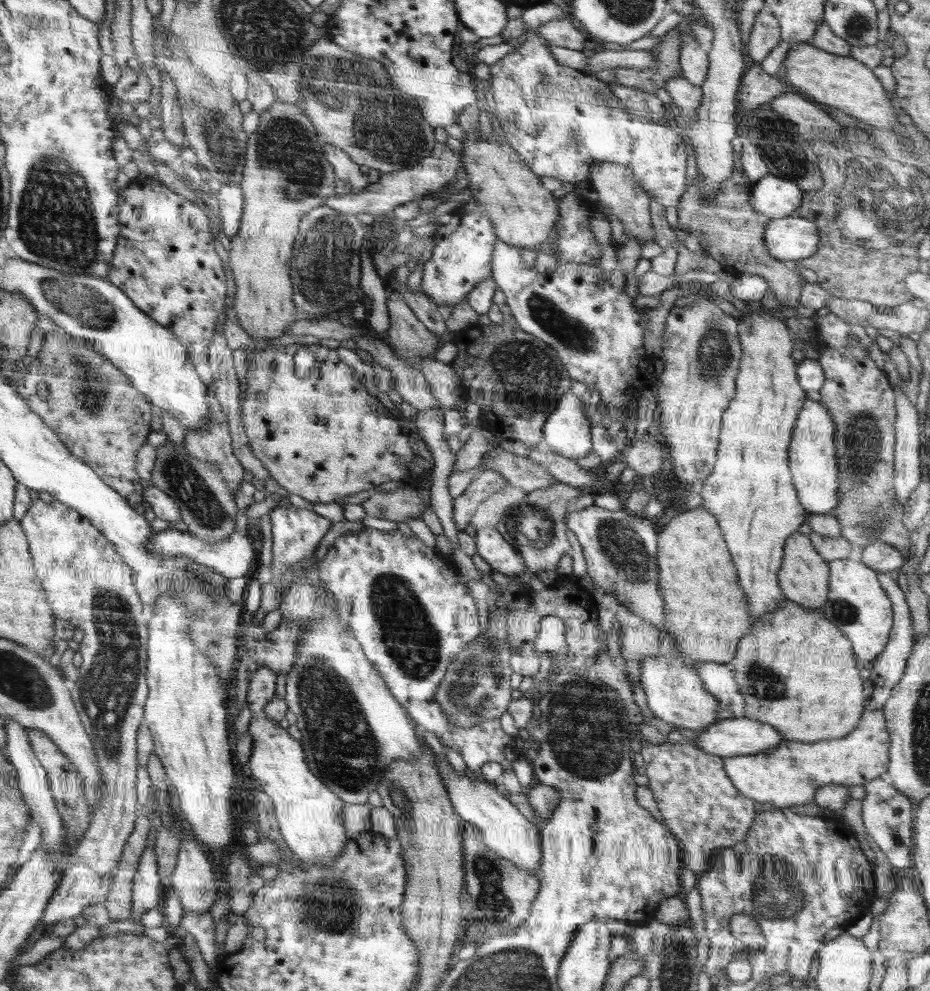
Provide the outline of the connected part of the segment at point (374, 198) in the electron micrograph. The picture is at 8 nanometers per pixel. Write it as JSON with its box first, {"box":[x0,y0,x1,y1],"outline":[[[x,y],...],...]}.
{"box":[323,141,461,219],"outline":[[[437,141],[430,156],[422,158],[418,161],[418,164],[408,169],[404,168],[396,172],[391,172],[390,174],[381,174],[378,181],[370,183],[365,191],[329,196],[323,205],[333,208],[338,212],[355,216],[356,214],[372,215],[378,219],[382,214],[392,212],[398,205],[422,199],[424,196],[428,196],[451,183],[461,166],[461,157],[459,154],[458,152],[452,152],[446,144]]]}

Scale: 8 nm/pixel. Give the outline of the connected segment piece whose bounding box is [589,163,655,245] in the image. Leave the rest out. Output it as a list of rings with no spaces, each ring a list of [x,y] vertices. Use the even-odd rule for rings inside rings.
[[[614,163],[592,164],[589,172],[589,181],[598,193],[599,209],[605,213],[614,214],[623,226],[632,231],[633,236],[642,245],[654,243],[654,229],[650,220],[649,194],[635,181],[632,171],[622,165]],[[646,238],[646,243],[642,240]]]

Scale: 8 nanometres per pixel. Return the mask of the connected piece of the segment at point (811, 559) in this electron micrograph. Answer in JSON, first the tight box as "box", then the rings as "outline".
{"box":[778,532,829,610],"outline":[[[794,532],[784,545],[784,560],[778,570],[779,587],[786,599],[805,609],[818,610],[827,601],[829,591],[829,562],[822,560],[808,535]]]}

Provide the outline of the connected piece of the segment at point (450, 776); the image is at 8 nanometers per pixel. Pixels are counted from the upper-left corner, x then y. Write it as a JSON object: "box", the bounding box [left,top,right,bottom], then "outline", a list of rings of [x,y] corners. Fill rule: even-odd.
{"box":[433,753,541,875],"outline":[[[434,753],[433,761],[438,766],[454,812],[462,823],[472,822],[480,832],[488,832],[488,848],[502,858],[510,860],[517,867],[540,875],[541,834],[540,826],[528,820],[514,804],[496,790],[496,785],[482,780],[472,781],[467,776],[458,776],[448,759]]]}

